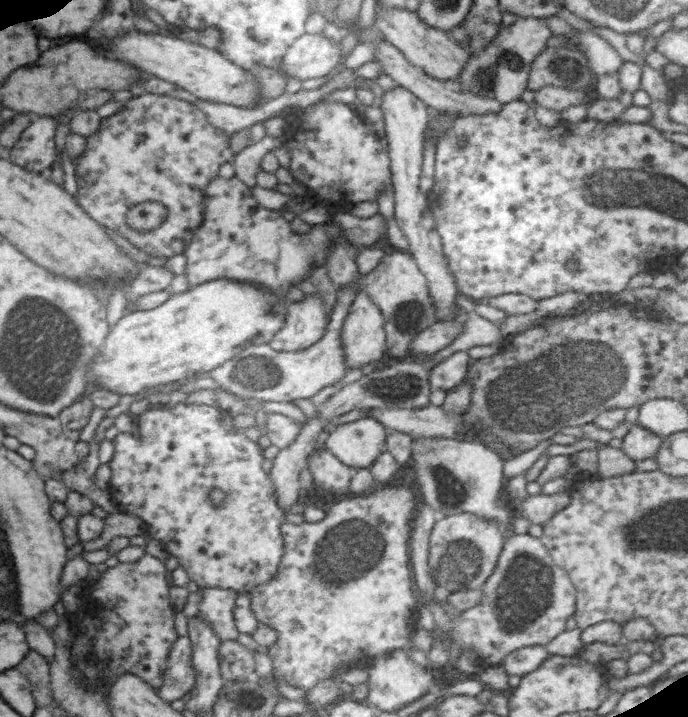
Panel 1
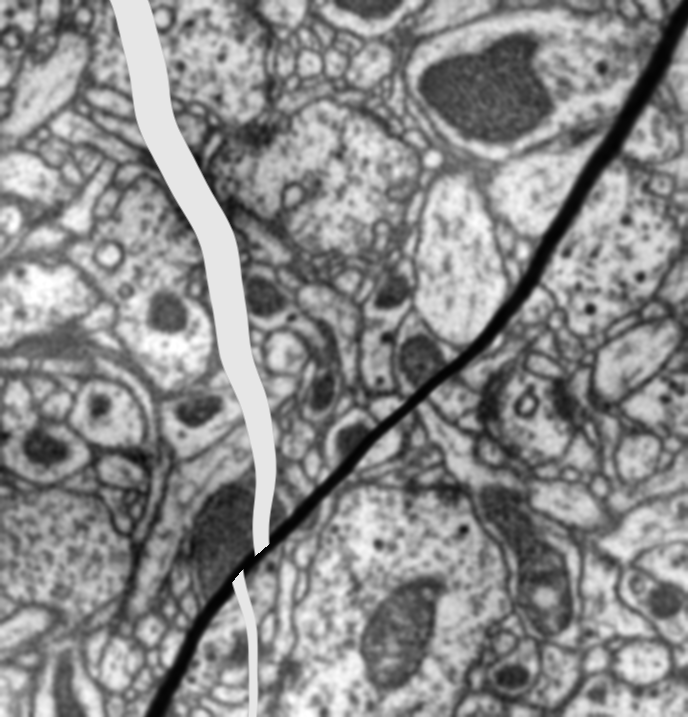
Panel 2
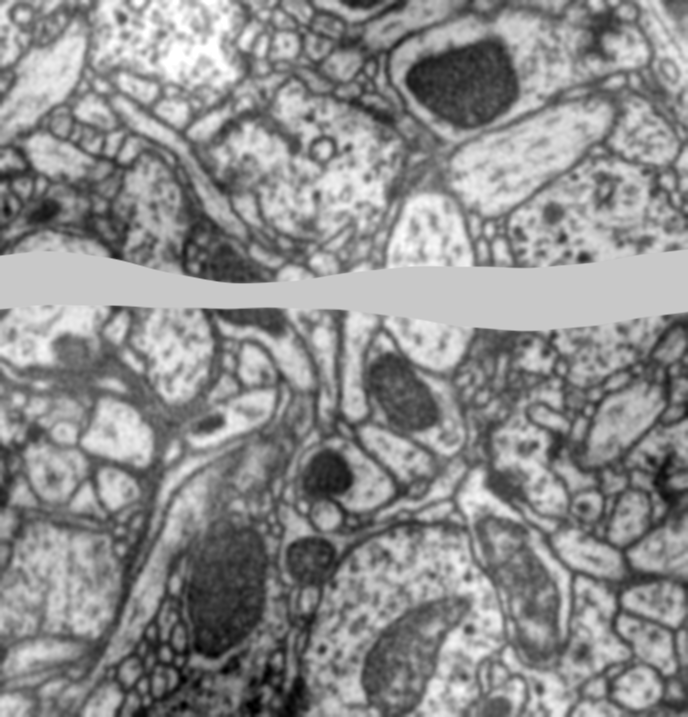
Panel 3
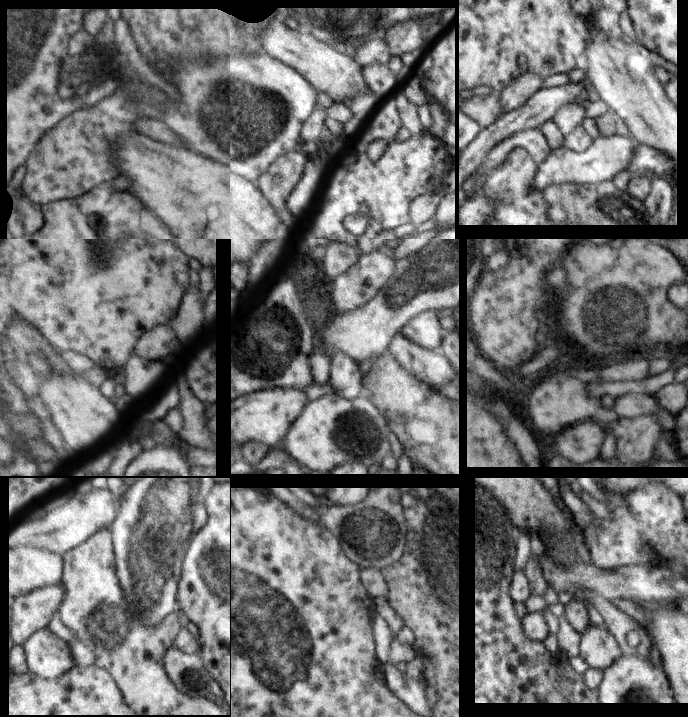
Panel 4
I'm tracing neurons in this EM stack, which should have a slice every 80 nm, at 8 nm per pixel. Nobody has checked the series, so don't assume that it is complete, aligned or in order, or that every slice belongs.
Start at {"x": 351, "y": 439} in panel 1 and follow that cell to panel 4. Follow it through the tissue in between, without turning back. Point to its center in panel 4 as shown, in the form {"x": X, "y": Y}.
{"x": 424, "y": 330}

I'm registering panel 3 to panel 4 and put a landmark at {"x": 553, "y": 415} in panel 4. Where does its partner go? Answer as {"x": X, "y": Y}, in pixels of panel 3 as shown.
{"x": 136, "y": 458}

